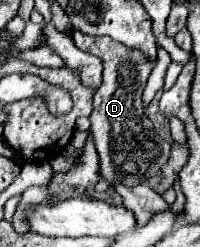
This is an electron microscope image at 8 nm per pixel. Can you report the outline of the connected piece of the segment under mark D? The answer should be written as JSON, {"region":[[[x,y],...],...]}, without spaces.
{"region":[[[75,31],[73,41],[79,49],[97,55],[103,61],[103,85],[93,97],[91,131],[101,157],[101,177],[115,187],[117,183],[135,187],[151,177],[149,169],[157,163],[161,169],[171,157],[171,145],[153,129],[151,119],[145,115],[143,89],[155,63],[147,63],[143,53],[115,43],[111,37],[91,37]]]}

